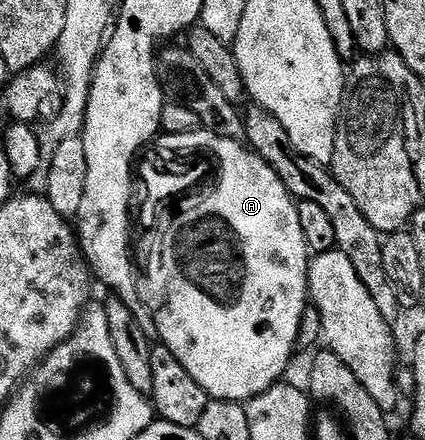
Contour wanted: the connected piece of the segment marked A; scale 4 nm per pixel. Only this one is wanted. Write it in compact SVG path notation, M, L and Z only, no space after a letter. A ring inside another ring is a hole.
M200 128L194 130L192 134L164 134L160 133L158 135L157 141L160 146L166 148L176 148L176 147L189 147L197 146L210 150L215 150L215 154L219 154L219 159L223 160L227 167L227 171L221 176L217 184L218 193L215 193L213 200L208 200L204 205L201 206L200 210L195 210L195 214L191 214L187 218L182 218L181 224L177 228L174 238L171 240L171 247L167 250L167 259L165 260L165 276L167 277L167 301L166 307L163 309L163 312L159 314L159 322L156 326L155 334L157 335L158 341L162 345L169 348L169 352L173 352L173 356L177 356L177 360L181 360L181 364L185 368L185 372L189 372L189 376L193 376L193 380L197 380L197 384L201 384L201 388L205 388L208 399L218 400L221 402L237 402L240 404L245 404L250 398L256 398L261 392L265 392L271 386L276 385L280 381L279 378L287 370L287 365L291 362L291 353L297 350L297 340L298 332L301 328L302 314L309 306L309 295L307 292L307 263L309 261L309 251L307 245L305 244L305 232L301 232L301 220L297 220L297 202L296 199L292 198L291 194L285 188L285 184L281 180L281 176L277 176L277 172L273 172L273 168L269 164L259 161L259 155L252 152L242 141L226 138L225 136L217 136L211 130L206 128ZM235 165L244 166L244 170L240 172Z

